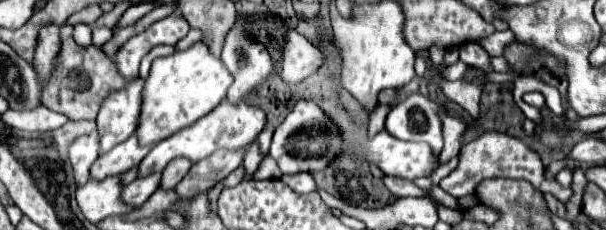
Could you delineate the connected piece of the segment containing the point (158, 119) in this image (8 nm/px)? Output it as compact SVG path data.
M201 41L191 45L187 51L175 51L169 57L155 59L149 77L145 79L141 113L135 129L141 147L157 145L159 141L193 125L197 119L213 111L227 97L231 81L233 79L221 59L209 55L209 47L205 47Z

